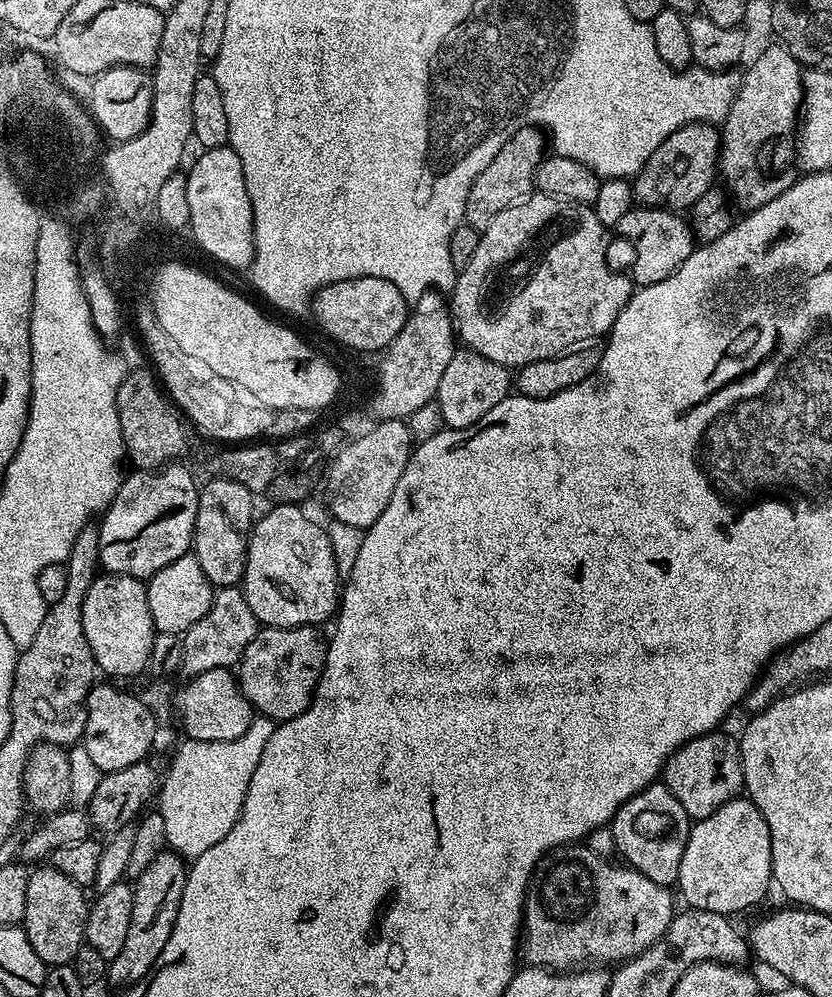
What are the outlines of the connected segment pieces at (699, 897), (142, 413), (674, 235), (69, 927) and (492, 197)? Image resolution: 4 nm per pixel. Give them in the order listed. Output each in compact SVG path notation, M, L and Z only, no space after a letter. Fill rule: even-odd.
M737 798L726 802L714 814L689 827L678 881L687 907L731 917L732 912L754 907L772 883L770 826L766 826L766 818L751 800Z
M136 368L133 372L131 369L125 375L116 395L116 409L127 459L133 460L137 469L159 470L175 461L179 457L176 455L183 450L185 421L166 395L159 379L145 368Z
M633 206L629 212L622 214L615 231L621 232L628 239L628 244L636 255L632 260L630 276L640 286L662 282L662 278L674 274L674 270L678 270L678 266L682 266L694 251L692 229L687 219L666 208Z
M51 866L37 868L40 868L37 872L32 870L28 874L26 914L22 925L24 933L26 938L30 938L30 946L34 946L34 954L38 954L38 958L42 958L44 965L71 964L80 947L86 942L84 927L86 926L86 918L90 907L89 897L84 897L85 889L81 885L74 883L70 878L66 878L66 874L62 874L57 868Z
M535 126L520 128L490 158L490 162L478 174L478 178L470 186L470 198L466 198L464 223L472 228L483 229L502 210L519 204L521 200L533 195L536 187L536 171L538 166L546 159L546 136L541 129ZM545 148L545 152L544 152Z

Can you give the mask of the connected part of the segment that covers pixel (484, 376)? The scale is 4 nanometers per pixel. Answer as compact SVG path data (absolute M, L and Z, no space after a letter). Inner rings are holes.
M457 350L450 358L450 366L442 373L442 382L438 382L438 390L434 397L440 405L445 425L450 428L469 428L474 426L498 402L502 402L510 394L510 372L498 362L490 362L482 354L471 350Z

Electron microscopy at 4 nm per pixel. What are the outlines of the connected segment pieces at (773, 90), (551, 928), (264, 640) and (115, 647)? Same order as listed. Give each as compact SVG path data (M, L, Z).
M772 42L757 54L748 69L743 69L740 89L719 129L718 176L724 179L723 187L737 209L753 212L758 206L766 206L766 202L774 202L792 184L794 137L803 103L802 65L783 44Z
M575 844L564 845L561 848L553 849L548 855L545 855L535 872L533 872L532 879L529 881L528 891L525 893L524 900L524 914L522 917L522 932L524 935L524 943L522 946L522 954L527 958L525 960L531 967L543 967L553 971L569 971L583 966L604 966L606 962L622 962L627 958L636 955L636 949L640 948L649 937L653 935L660 935L671 922L675 915L676 906L672 900L671 892L665 885L651 882L650 878L646 878L644 874L635 868L620 863L614 864L615 861L609 860L607 857L598 856L593 851L588 849L587 845Z
M261 627L256 637L246 646L238 665L240 692L252 703L259 715L269 720L283 722L298 718L310 706L312 696L324 673L324 663L328 653L325 637L320 637L321 629L269 628Z
M97 575L96 581L86 590L86 598L82 602L82 630L86 634L86 642L90 642L90 650L96 659L96 667L105 677L136 676L148 667L150 650L154 646L157 631L150 618L150 602L145 581L136 580L132 576Z

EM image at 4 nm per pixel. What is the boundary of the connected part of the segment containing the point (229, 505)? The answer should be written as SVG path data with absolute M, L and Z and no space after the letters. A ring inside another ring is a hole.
M212 478L208 485L200 488L198 498L198 514L196 515L196 529L192 535L192 548L198 558L198 566L202 566L206 578L212 583L213 589L235 588L243 581L246 554L248 553L248 537L252 535L254 515L252 516L254 497L246 486L238 482Z

